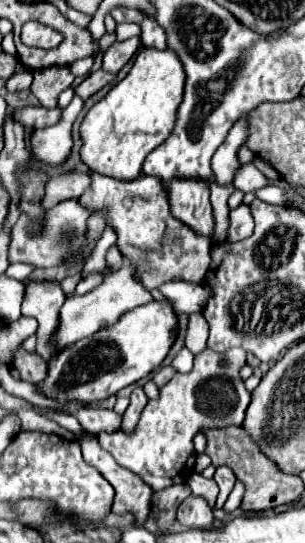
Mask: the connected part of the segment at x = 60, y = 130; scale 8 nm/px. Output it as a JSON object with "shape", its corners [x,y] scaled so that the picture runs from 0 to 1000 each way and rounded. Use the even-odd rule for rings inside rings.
{"shape":[[[246,177],[233,184],[233,192],[207,203],[207,214],[180,232],[108,243],[102,273],[128,295],[161,298],[161,302],[200,302],[226,287],[233,269],[239,269],[233,232],[246,225],[246,217],[259,214],[266,199],[272,199],[272,184],[259,177]]]}

